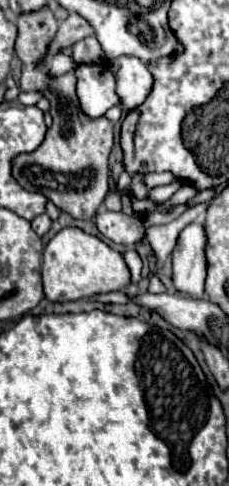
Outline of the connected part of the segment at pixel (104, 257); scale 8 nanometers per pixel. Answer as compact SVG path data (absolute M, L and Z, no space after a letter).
M62 228L44 248L42 254L42 284L44 296L50 302L82 300L94 294L126 290L130 286L130 270L120 252L112 250L100 238L82 232L80 228Z

